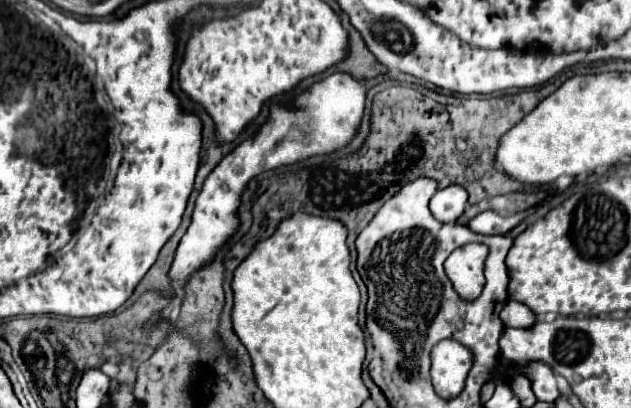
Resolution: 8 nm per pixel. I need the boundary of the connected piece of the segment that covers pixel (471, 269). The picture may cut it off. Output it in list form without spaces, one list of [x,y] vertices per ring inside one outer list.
[[[466,244],[448,256],[446,274],[461,298],[474,300],[481,294],[486,256],[488,248],[484,244]]]

